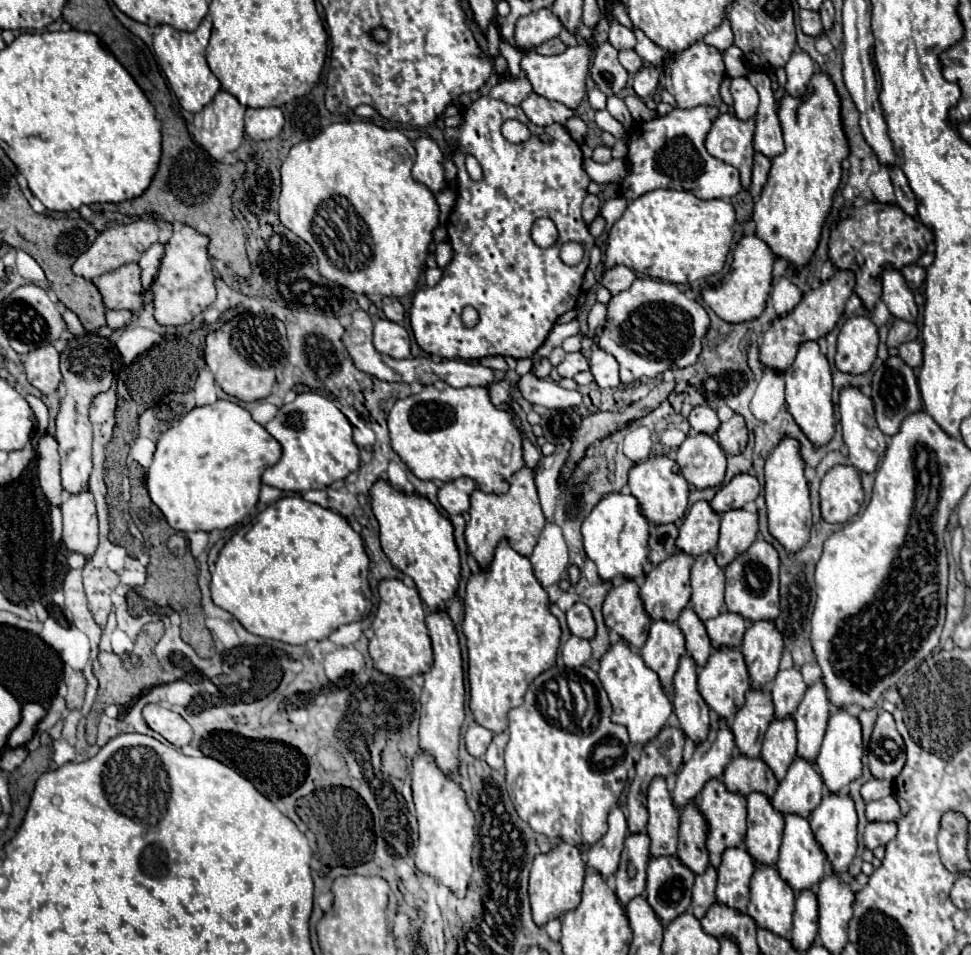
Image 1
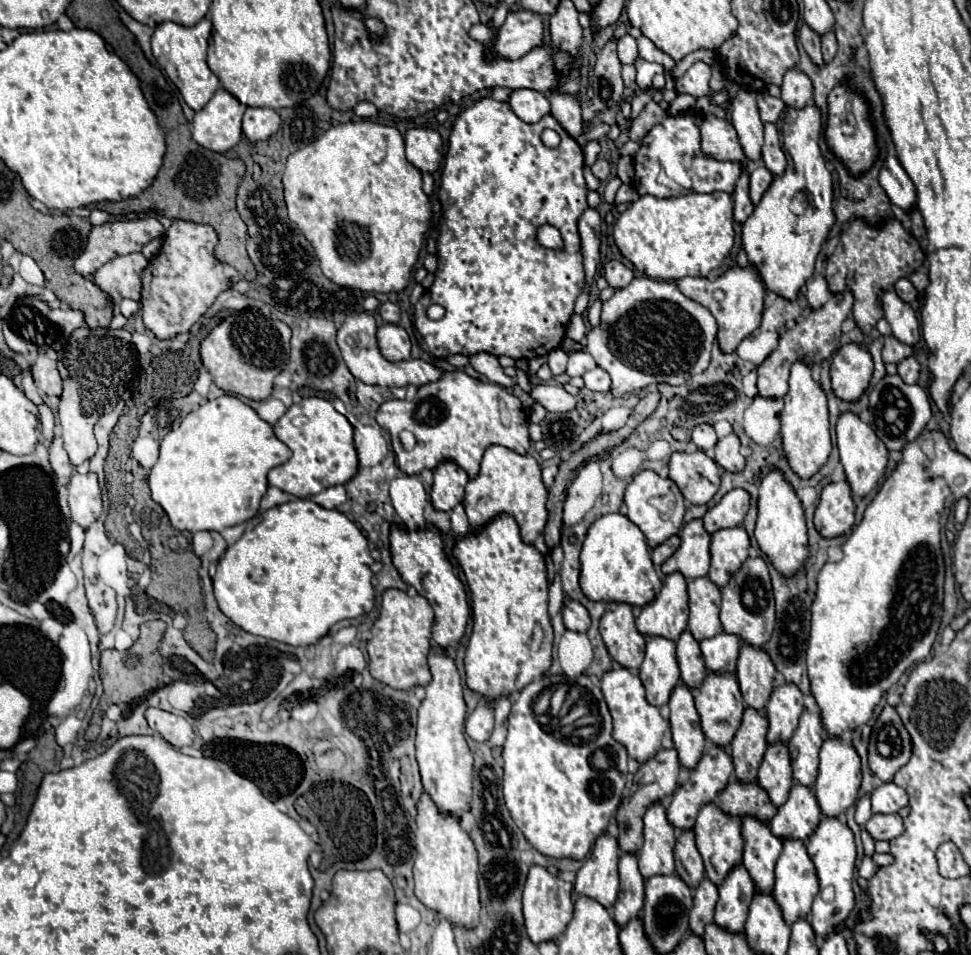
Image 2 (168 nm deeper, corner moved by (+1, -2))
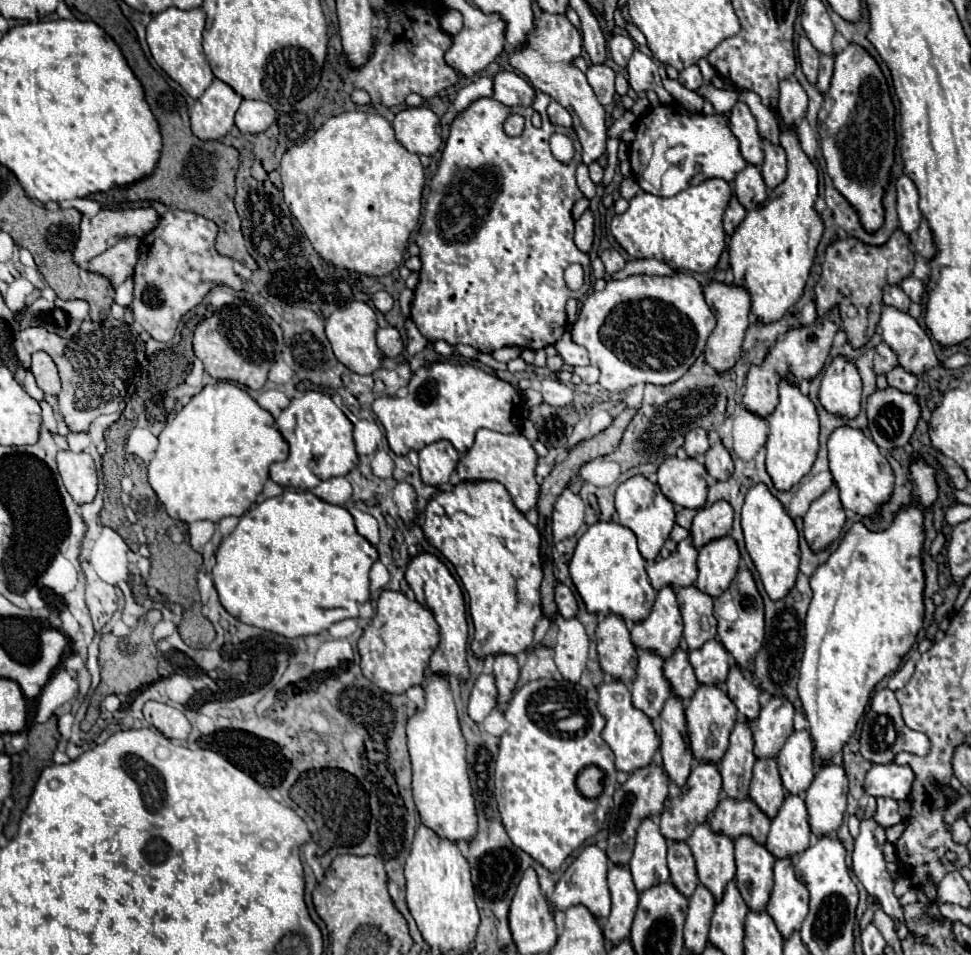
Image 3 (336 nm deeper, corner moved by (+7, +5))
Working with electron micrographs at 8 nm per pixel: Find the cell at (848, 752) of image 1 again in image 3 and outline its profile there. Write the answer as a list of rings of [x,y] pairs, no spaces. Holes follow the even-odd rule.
[[[823,766],[805,792],[809,826],[815,836],[839,830],[847,806],[847,776],[843,766]]]

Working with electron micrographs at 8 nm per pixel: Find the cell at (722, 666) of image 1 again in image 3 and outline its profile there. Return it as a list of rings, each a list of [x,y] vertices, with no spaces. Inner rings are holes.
[[[699,686],[693,698],[685,704],[685,716],[689,730],[689,748],[695,760],[719,764],[729,746],[729,734],[735,726],[735,716],[737,716],[737,708],[729,700],[729,696],[715,686]]]

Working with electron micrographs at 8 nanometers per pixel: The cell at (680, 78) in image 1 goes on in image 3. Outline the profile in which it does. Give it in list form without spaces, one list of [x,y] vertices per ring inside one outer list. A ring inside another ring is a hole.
[[[689,66],[689,68],[685,68],[685,70],[679,74],[679,82],[681,82],[685,88],[697,92],[697,90],[703,86],[705,80],[703,80],[703,76],[701,76],[701,72],[699,72],[697,66]]]

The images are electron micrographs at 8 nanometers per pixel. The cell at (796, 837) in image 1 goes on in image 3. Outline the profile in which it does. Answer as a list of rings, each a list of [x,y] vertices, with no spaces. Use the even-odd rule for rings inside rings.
[[[783,858],[775,862],[775,886],[767,904],[767,914],[773,918],[783,938],[789,938],[801,928],[809,904],[809,892],[793,874],[793,862]]]

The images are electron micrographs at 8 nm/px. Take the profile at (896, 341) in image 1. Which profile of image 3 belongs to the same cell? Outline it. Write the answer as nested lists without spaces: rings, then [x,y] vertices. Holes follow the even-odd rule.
[[[883,342],[875,348],[875,360],[873,360],[873,370],[875,374],[887,374],[897,366],[897,356],[893,354],[893,350],[889,350],[889,346],[885,346]]]

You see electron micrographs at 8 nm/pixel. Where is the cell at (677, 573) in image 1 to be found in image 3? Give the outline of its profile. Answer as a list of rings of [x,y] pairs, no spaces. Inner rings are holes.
[[[673,588],[657,592],[651,614],[631,628],[631,640],[637,648],[653,650],[661,658],[669,658],[681,644],[683,618],[673,594]]]

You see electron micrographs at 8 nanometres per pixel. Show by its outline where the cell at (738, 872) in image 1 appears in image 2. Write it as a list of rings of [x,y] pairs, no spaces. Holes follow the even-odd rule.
[[[735,865],[719,885],[715,923],[727,931],[741,933],[747,921],[747,909],[755,893],[755,883],[743,865]]]

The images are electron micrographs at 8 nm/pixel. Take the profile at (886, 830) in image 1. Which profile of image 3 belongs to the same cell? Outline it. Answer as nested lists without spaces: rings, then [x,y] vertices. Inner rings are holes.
[[[877,798],[877,814],[875,814],[875,818],[885,828],[895,826],[897,822],[901,822],[899,802],[893,800],[893,798]]]

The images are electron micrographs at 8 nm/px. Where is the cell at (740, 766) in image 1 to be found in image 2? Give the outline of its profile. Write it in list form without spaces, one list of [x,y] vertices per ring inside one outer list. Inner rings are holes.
[[[735,779],[727,783],[727,787],[717,797],[717,805],[725,813],[735,813],[739,817],[751,815],[759,817],[765,823],[769,823],[771,817],[775,815],[775,805],[771,803],[767,791],[757,781],[743,783]]]

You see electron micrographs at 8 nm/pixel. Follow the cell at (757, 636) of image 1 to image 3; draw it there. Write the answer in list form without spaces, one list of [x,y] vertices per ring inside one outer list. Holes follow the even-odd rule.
[[[731,664],[729,676],[727,676],[727,696],[731,702],[737,706],[737,710],[747,718],[747,720],[757,720],[759,716],[759,688],[737,670],[737,664]]]

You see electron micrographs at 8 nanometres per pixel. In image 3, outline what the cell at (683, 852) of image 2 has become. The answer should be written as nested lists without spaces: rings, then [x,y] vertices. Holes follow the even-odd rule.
[[[667,842],[667,844],[669,844],[667,864],[669,864],[669,872],[671,872],[671,884],[685,898],[689,898],[699,884],[693,854],[685,842]]]

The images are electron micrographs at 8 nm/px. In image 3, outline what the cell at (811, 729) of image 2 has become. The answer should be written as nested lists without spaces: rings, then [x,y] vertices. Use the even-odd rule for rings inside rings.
[[[793,732],[777,756],[777,768],[783,788],[789,794],[801,796],[813,780],[813,740],[809,732]]]

